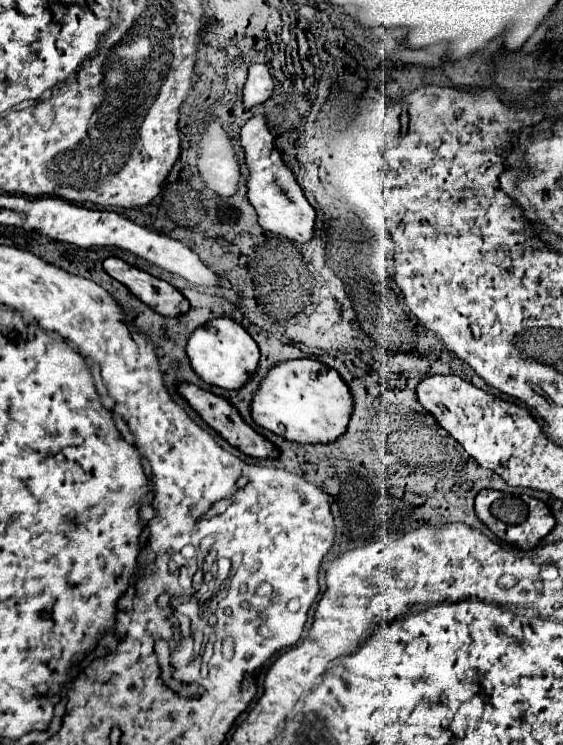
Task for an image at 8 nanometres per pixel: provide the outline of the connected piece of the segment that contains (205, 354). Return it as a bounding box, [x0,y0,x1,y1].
[187,317,259,391]

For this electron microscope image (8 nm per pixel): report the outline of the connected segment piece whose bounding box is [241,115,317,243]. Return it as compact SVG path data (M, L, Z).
M265 115L251 117L245 127L241 129L241 145L245 149L245 161L249 165L249 203L255 207L259 215L259 223L265 231L287 237L297 243L307 243L315 237L315 209L305 199L301 185L295 181L291 169L283 163L281 153L275 149L273 135L267 129Z

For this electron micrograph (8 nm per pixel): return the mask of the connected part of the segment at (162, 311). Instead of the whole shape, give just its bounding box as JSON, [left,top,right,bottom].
[103,257,189,317]

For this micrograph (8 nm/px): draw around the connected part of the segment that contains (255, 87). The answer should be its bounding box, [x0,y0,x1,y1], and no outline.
[243,65,273,107]

